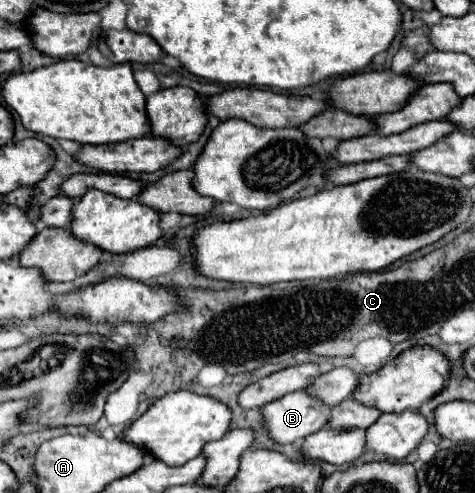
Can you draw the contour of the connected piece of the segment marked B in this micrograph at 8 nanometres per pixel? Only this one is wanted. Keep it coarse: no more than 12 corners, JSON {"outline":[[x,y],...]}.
{"outline":[[304,389],[264,405],[268,439],[300,443],[328,423]]}

